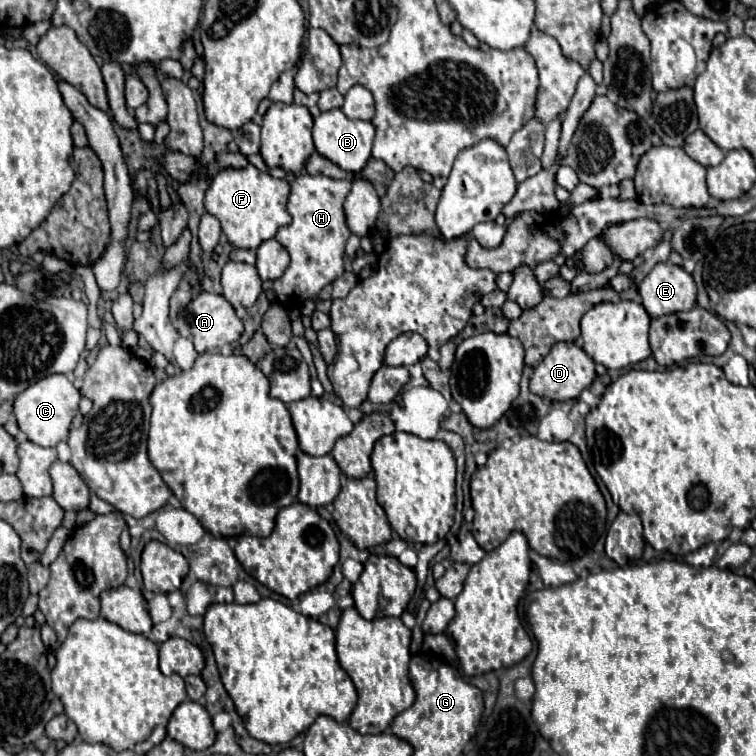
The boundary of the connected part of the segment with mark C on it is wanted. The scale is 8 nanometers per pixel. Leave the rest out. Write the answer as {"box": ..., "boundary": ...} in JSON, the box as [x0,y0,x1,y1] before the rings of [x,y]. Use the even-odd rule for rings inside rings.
{"box":[13,374,81,446],"boundary":[[[51,374],[21,392],[13,402],[13,412],[17,416],[19,428],[27,434],[31,442],[39,446],[57,446],[57,442],[65,440],[69,434],[69,426],[79,412],[79,400],[81,392],[65,374]]]}

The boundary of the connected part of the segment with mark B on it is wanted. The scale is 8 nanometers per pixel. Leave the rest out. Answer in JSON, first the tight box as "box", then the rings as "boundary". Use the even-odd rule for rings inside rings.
{"box":[313,110,375,172],"boundary":[[[341,110],[321,112],[315,118],[313,126],[313,142],[321,156],[335,162],[345,172],[359,172],[365,162],[371,158],[371,144],[375,138],[375,126],[369,120],[351,120]]]}

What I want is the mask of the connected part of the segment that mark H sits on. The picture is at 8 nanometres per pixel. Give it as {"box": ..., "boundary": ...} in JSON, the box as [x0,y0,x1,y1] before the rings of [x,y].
{"box":[273,174,351,310],"boundary":[[[301,174],[291,184],[291,194],[287,202],[287,210],[293,216],[289,226],[279,228],[275,240],[283,244],[291,256],[291,264],[281,280],[273,282],[273,290],[277,294],[277,302],[287,310],[299,308],[305,300],[317,300],[319,292],[331,284],[339,274],[343,274],[343,252],[345,242],[351,236],[345,214],[343,202],[351,190],[351,180],[335,180],[323,174],[311,176]]]}

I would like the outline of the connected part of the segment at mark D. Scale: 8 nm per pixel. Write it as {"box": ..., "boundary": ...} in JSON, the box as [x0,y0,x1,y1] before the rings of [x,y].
{"box":[531,342,595,402],"boundary":[[[555,342],[549,354],[535,366],[535,372],[531,376],[531,392],[553,402],[575,400],[585,388],[591,386],[593,378],[595,362],[587,356],[587,352],[581,346],[577,346],[575,342]]]}

